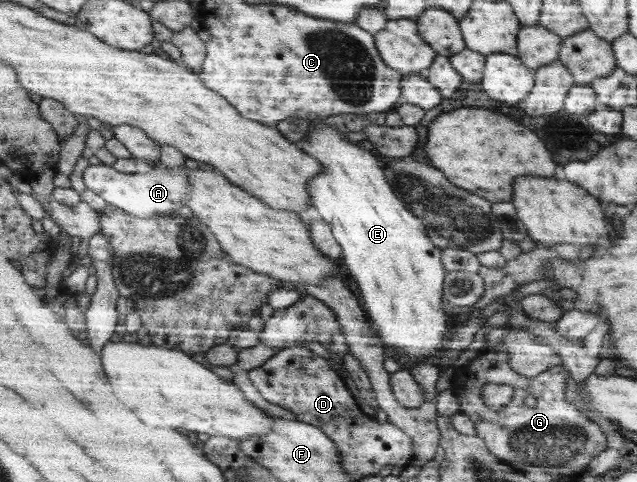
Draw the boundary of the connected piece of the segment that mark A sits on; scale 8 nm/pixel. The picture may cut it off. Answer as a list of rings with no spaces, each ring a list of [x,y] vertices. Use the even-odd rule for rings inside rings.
[[[103,163],[88,166],[83,178],[88,189],[100,195],[108,205],[121,208],[141,218],[173,214],[173,210],[181,208],[181,198],[193,190],[188,177],[185,176],[185,167],[142,168],[135,173],[126,173]]]

